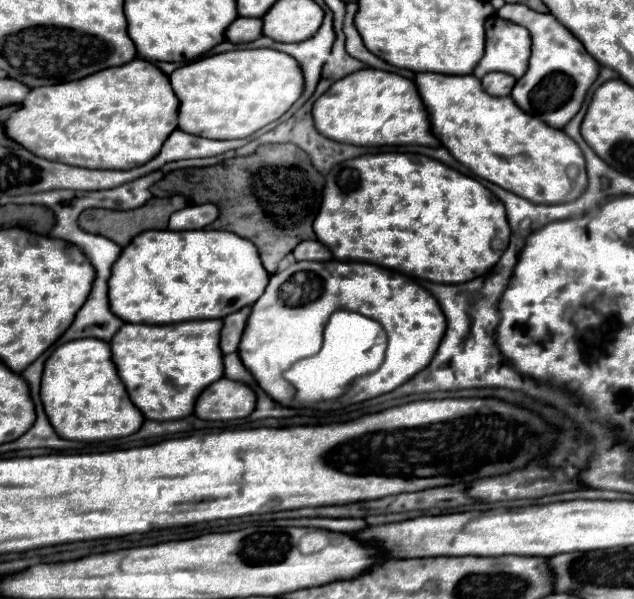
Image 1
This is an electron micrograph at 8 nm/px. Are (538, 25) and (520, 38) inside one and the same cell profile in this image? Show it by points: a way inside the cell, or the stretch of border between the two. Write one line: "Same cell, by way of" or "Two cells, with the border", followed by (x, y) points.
Two cells, with the border (497, 13), (497, 15), (506, 20), (524, 25), (524, 28), (530, 31), (531, 58), (529, 66), (524, 76), (517, 79)

